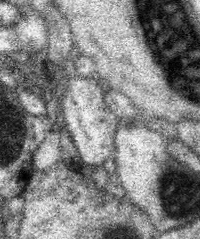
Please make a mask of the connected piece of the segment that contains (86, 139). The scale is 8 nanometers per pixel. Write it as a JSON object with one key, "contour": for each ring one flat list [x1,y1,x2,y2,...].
{"contour":[[77,75,68,81,59,105,63,110,66,130,79,153,79,165,98,169,114,154,115,130,121,119,105,104,103,96,106,88,97,77,85,78]]}

